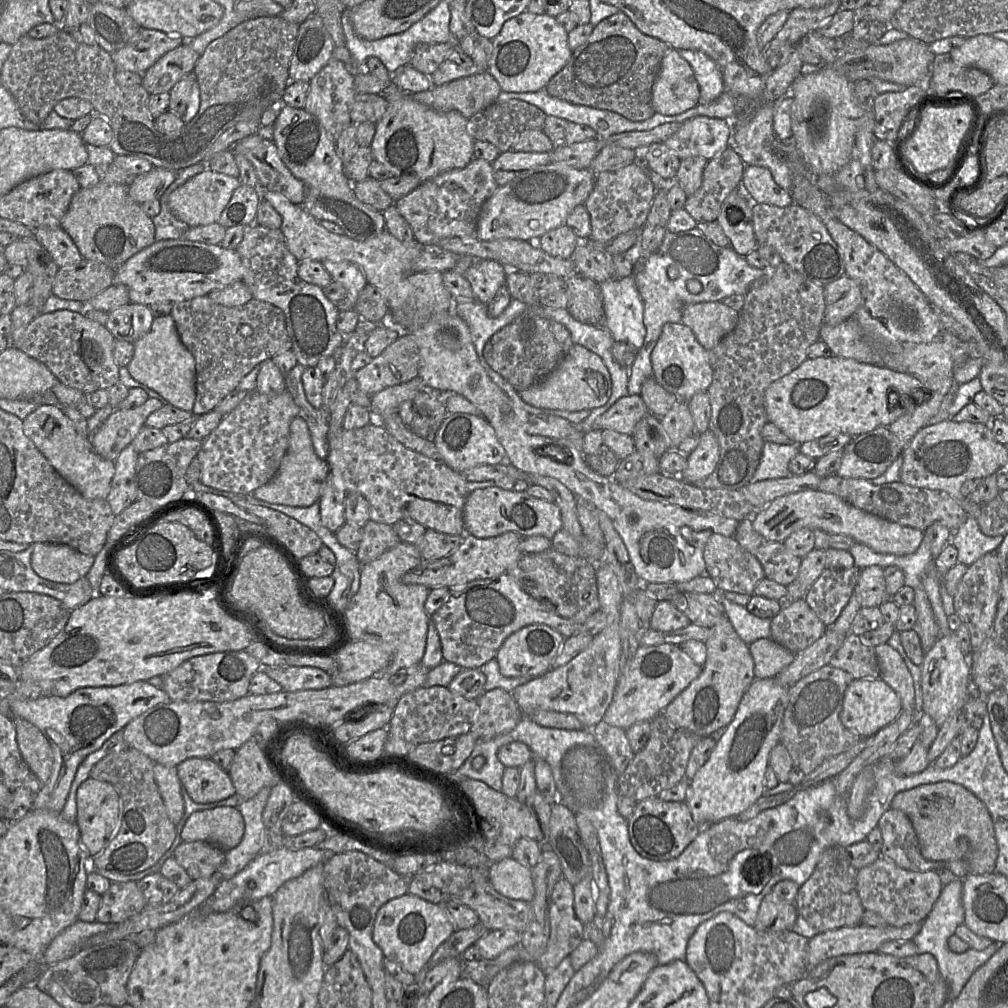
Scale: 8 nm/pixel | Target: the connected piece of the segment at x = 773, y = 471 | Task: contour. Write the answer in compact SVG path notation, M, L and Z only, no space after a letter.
M765 442L759 465L751 482L787 477L789 475L788 463L799 453L799 444L784 445Z

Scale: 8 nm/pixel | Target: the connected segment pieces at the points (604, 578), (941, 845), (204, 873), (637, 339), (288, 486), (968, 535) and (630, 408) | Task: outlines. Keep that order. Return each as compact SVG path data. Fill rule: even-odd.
M603 561L596 567L595 577L600 610L606 616L606 625L604 629L593 638L593 641L586 649L581 651L567 664L531 679L526 683L517 686L511 692L513 699L524 716L528 717L540 710L573 714L587 730L591 730L596 724L603 720L613 699L620 678L620 656L622 653L620 638L620 609L623 601L623 594L617 581L617 577L606 562Z
M952 781L922 784L897 793L892 808L902 811L916 831L922 855L932 861L953 861L960 858L958 840L966 838L972 848L969 871L987 874L995 871L998 846L994 825L986 805L968 788Z
M183 841L172 857L195 881L217 873L224 862L224 854L222 849L204 841Z
M636 267L633 275L612 278L601 284L599 289L603 302L603 327L609 331L614 342L626 342L639 349L644 343L646 329L643 322L644 305L635 283Z
M296 417L290 423L289 447L275 476L265 485L255 489L251 496L261 501L293 507L309 507L318 504L330 466L320 458L313 446L307 422Z
M970 517L952 533L950 544L958 550L957 563L971 565L986 553L996 552L1004 536L987 536L982 533L978 522Z
M626 395L618 399L594 422L592 430L613 430L631 435L637 423L649 412L640 395Z

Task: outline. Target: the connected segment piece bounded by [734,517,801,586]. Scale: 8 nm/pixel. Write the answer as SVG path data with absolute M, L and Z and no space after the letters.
M753 517L740 521L735 540L761 563L765 578L788 586L798 576L801 558L787 550L782 542L769 541L752 526Z

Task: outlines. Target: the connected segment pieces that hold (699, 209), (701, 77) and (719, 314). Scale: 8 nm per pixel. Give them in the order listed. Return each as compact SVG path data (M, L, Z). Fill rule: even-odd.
M732 145L708 160L700 188L688 196L685 209L697 223L714 222L726 197L740 186L745 164Z
M680 49L679 53L693 69L699 85L699 104L709 104L715 101L724 92L724 82L719 66L700 51Z
M701 302L683 308L681 323L689 327L704 349L714 348L738 323L738 312L719 302Z

